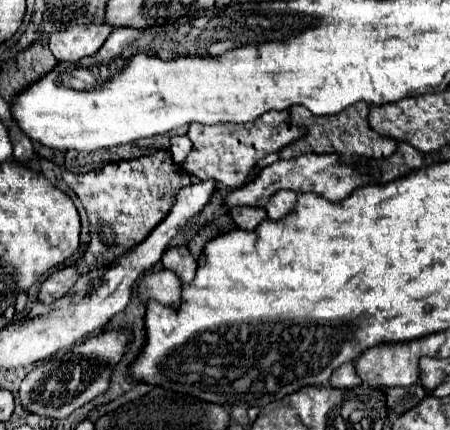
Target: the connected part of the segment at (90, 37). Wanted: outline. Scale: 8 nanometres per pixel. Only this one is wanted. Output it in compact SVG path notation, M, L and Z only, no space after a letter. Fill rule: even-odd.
M84 24L78 28L68 28L66 32L54 32L50 34L50 50L58 62L78 62L84 56L96 54L112 30L114 28L110 28L110 24Z

